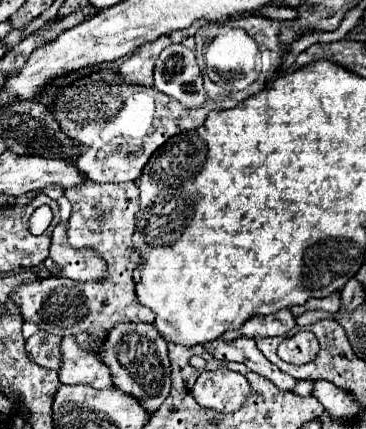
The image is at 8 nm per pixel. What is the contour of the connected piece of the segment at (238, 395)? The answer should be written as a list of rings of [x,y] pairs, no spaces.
[[[218,368],[214,371],[204,370],[202,376],[196,380],[192,394],[204,408],[230,413],[246,402],[251,388],[242,374],[236,374],[228,368]]]

